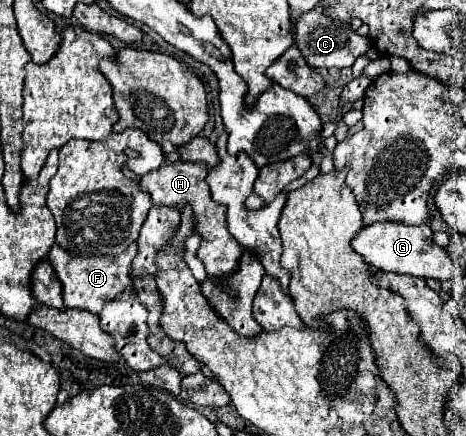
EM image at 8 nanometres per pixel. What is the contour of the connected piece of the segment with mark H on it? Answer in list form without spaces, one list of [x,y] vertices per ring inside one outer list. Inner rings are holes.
[[[184,161],[164,163],[156,171],[150,171],[146,175],[142,175],[142,177],[132,173],[130,169],[126,169],[126,177],[136,179],[140,189],[150,193],[154,205],[170,205],[170,207],[176,207],[176,209],[182,209],[184,205],[192,207],[192,213],[196,217],[194,233],[198,233],[200,239],[202,239],[202,243],[200,243],[200,247],[196,251],[196,257],[204,263],[208,279],[224,283],[224,279],[230,277],[230,273],[236,271],[244,249],[226,231],[226,211],[224,211],[222,205],[212,201],[210,189],[206,185],[206,175],[208,175],[208,167],[204,163],[190,163],[190,161],[186,161],[186,163]]]

